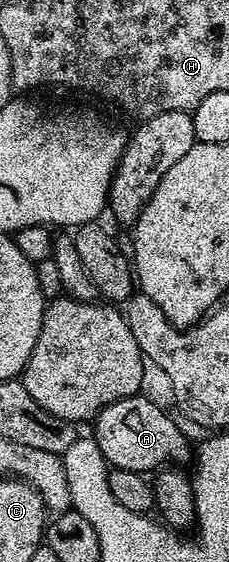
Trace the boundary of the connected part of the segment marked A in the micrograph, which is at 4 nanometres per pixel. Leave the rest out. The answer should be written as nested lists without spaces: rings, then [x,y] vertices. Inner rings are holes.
[[[130,396],[113,402],[99,411],[93,421],[94,447],[99,449],[104,461],[111,468],[133,470],[144,474],[154,473],[164,466],[183,466],[192,459],[192,441],[181,432],[176,417],[149,402],[145,397]]]

